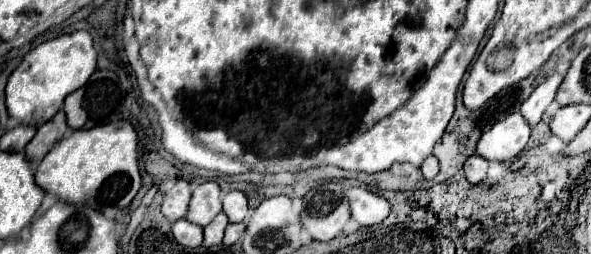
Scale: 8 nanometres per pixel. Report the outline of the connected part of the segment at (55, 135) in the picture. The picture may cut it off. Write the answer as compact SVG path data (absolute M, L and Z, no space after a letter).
M59 111L51 121L47 121L45 125L41 125L35 133L35 139L31 139L31 143L27 143L25 147L25 157L29 159L29 163L33 163L33 167L53 149L53 145L67 133L67 123L65 123L65 113Z

